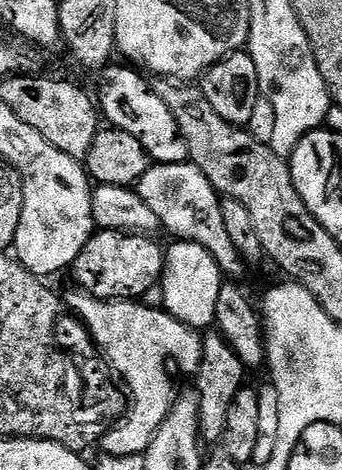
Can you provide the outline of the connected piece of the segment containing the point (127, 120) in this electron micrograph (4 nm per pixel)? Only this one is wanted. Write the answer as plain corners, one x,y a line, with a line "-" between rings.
109,65
103,68
98,75
100,78
98,107
103,118
111,126
130,133
130,137
138,137
138,141
142,141
142,145
148,150
148,156
151,157
153,163
189,162
188,146
184,140
184,134
180,132
178,121
174,113
170,113
166,101
158,97
155,86
151,82
147,83
139,75
141,72
135,66
116,66

